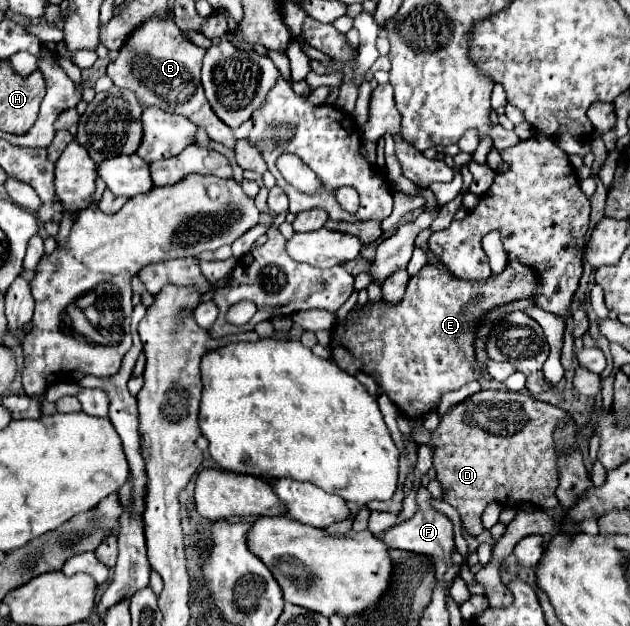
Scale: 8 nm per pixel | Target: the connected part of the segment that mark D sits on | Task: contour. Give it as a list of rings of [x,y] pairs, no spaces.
[[[479,391],[443,415],[433,433],[423,426],[415,429],[413,439],[419,445],[429,443],[435,447],[433,467],[437,471],[437,479],[445,487],[445,501],[459,511],[465,531],[469,535],[479,535],[479,517],[491,501],[499,501],[509,507],[517,507],[517,503],[535,503],[541,509],[551,509],[559,503],[555,497],[555,489],[559,485],[559,453],[555,449],[553,435],[563,421],[569,421],[567,417],[569,413],[565,409],[533,399],[525,393]]]

